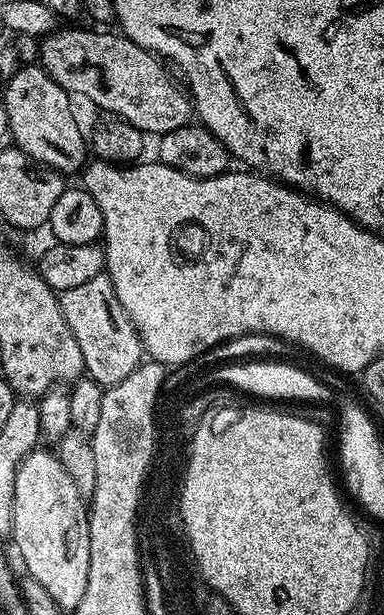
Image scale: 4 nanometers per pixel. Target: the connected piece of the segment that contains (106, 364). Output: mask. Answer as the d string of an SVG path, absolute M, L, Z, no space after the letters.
M106 272L93 276L93 280L80 284L78 288L62 291L59 303L65 324L69 324L69 332L73 332L73 340L77 340L81 347L86 377L97 385L106 388L121 384L121 380L125 380L125 376L144 361L143 341L139 339L129 312L125 312L121 300L117 300L113 280Z

